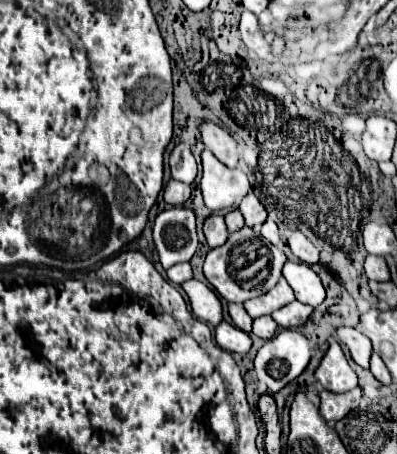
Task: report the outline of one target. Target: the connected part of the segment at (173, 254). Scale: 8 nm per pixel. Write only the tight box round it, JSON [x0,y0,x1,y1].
[153,207,199,269]

